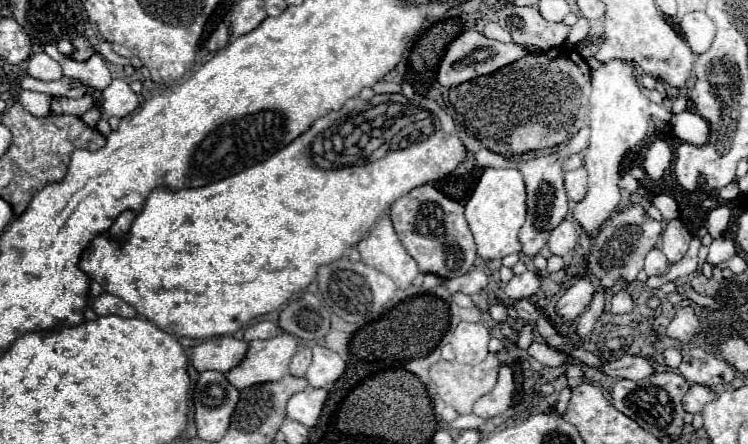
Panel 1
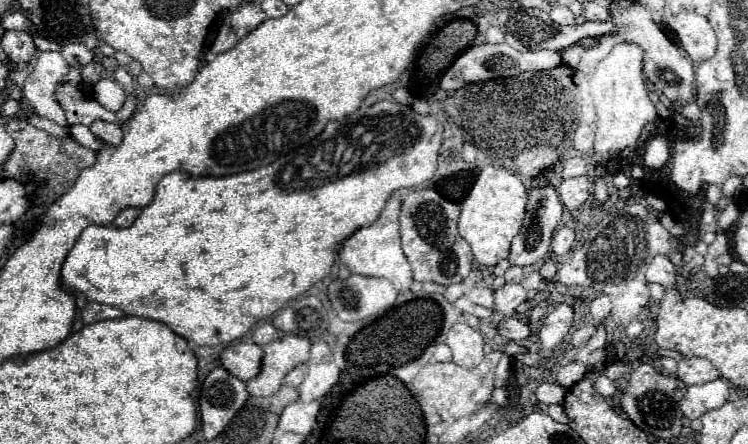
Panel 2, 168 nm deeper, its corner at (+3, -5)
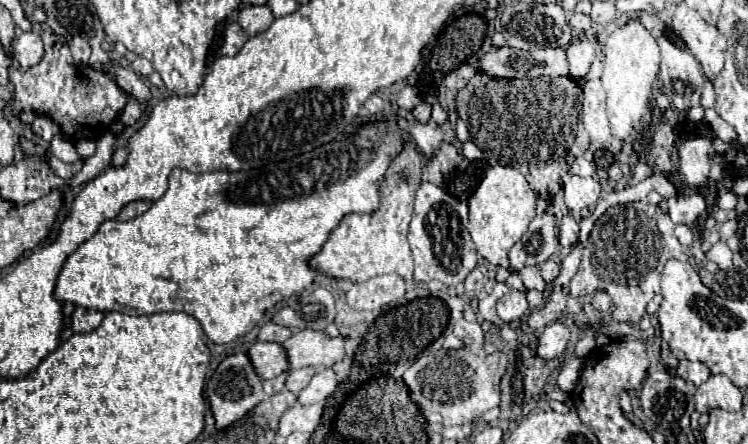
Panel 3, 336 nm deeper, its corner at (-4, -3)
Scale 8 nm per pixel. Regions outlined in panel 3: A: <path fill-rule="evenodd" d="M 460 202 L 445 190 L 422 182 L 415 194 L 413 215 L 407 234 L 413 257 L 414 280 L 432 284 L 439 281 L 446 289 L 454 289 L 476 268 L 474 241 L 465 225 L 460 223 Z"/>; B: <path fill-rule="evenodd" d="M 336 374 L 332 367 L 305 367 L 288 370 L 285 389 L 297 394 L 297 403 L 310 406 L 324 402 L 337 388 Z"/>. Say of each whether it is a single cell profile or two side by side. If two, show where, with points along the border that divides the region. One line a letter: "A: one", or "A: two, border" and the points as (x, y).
A: one
B: two, border (320, 368), (309, 381), (298, 394)

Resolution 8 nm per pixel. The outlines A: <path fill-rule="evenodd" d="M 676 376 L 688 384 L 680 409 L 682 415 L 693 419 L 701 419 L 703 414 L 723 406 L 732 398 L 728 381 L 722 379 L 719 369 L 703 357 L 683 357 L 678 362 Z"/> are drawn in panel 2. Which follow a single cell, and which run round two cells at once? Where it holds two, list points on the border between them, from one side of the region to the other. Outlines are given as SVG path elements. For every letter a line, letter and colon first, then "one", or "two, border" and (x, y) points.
A: two, border (721, 379), (715, 378), (700, 384), (688, 385)

